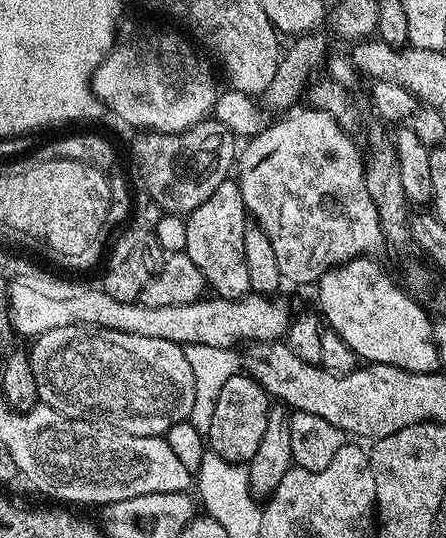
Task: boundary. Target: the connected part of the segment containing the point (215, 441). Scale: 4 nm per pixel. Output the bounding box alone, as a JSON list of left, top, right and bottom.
[208,372,271,463]

